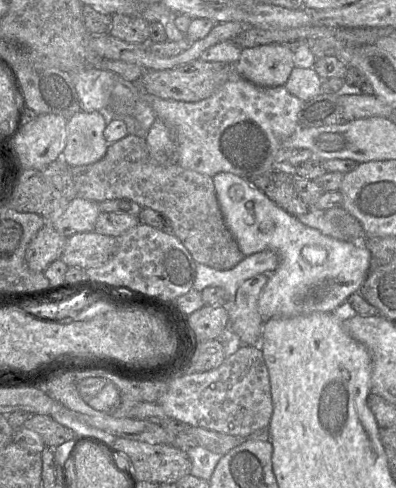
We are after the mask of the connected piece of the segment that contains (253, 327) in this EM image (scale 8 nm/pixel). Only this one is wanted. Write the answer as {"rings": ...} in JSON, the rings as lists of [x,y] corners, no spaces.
{"rings":[[[259,274],[244,281],[238,288],[231,305],[229,328],[240,338],[243,346],[258,345],[261,340],[264,320],[258,310],[258,299],[269,280],[269,275]]]}

